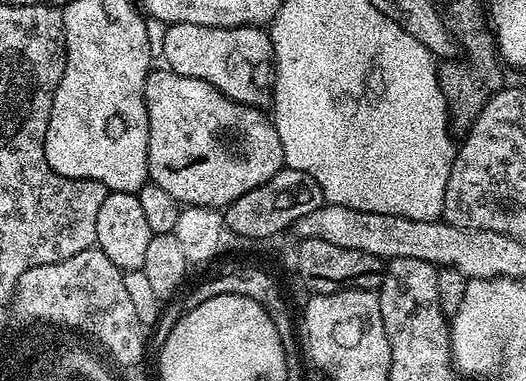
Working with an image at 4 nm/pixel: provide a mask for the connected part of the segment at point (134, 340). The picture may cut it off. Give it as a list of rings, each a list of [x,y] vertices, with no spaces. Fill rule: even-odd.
[[[96,246],[81,250],[81,254],[73,254],[73,258],[65,258],[53,265],[36,266],[33,270],[26,271],[26,276],[17,287],[23,295],[23,305],[27,307],[27,312],[35,312],[35,316],[47,316],[47,320],[63,320],[63,324],[79,324],[79,328],[88,328],[95,332],[95,336],[99,336],[99,340],[106,342],[107,348],[111,348],[111,352],[115,352],[119,360],[127,360],[127,364],[131,364],[131,360],[136,360],[142,365],[145,360],[145,325],[137,318],[133,301],[129,299],[129,294],[125,290],[123,274],[123,269],[113,266],[113,262],[109,262],[109,258],[105,258],[105,254]]]

